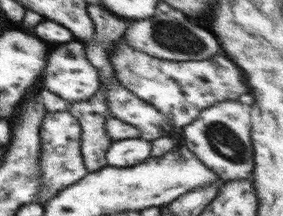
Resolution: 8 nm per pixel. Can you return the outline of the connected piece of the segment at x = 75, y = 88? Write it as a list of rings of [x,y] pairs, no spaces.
[[[79,42],[61,44],[59,48],[55,48],[49,54],[47,66],[43,69],[39,85],[41,88],[59,95],[70,104],[89,100],[101,87],[98,70],[89,64],[89,60],[85,58],[85,48]]]

